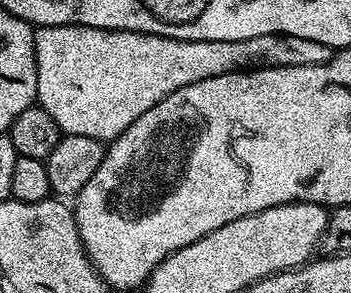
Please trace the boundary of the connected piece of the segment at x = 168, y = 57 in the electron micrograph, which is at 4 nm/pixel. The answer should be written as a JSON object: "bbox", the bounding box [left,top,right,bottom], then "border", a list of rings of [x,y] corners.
{"bbox":[35,25,334,141],"border":[[[79,25],[39,27],[35,31],[36,102],[44,111],[51,113],[51,121],[55,121],[62,135],[112,141],[123,134],[140,115],[147,113],[147,109],[163,101],[163,97],[175,93],[175,89],[183,89],[183,85],[191,85],[195,81],[203,81],[207,77],[215,77],[228,71],[236,71],[241,66],[253,65],[258,61],[264,61],[270,67],[323,65],[329,62],[334,54],[334,48],[319,41],[307,41],[307,37],[290,35],[264,35],[251,37],[247,41],[183,41],[147,33],[108,31]]]}

